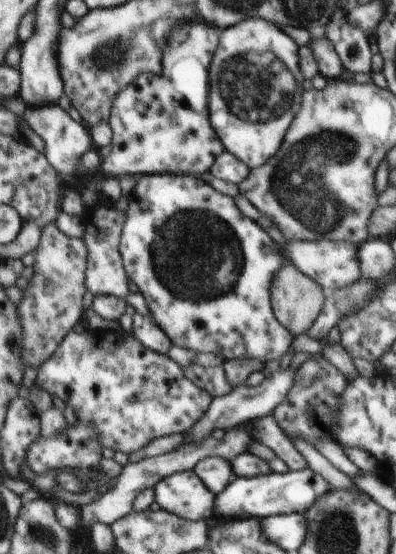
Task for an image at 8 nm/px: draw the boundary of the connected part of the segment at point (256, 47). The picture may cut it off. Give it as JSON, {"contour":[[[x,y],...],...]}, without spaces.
{"contour":[[[248,17],[220,32],[220,44],[209,66],[210,122],[225,150],[244,161],[250,170],[262,166],[278,152],[288,127],[300,110],[305,76],[299,67],[299,46],[276,23],[258,17]]]}

